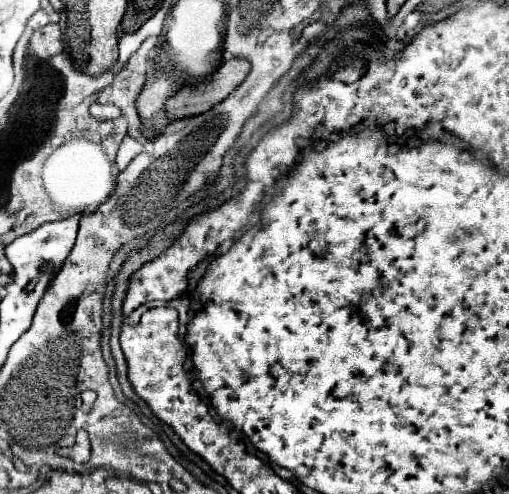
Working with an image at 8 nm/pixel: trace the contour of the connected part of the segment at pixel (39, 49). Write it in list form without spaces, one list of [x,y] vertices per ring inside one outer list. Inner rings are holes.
[[[48,24],[36,30],[30,38],[30,52],[36,58],[52,58],[62,52],[62,32],[58,24]]]

